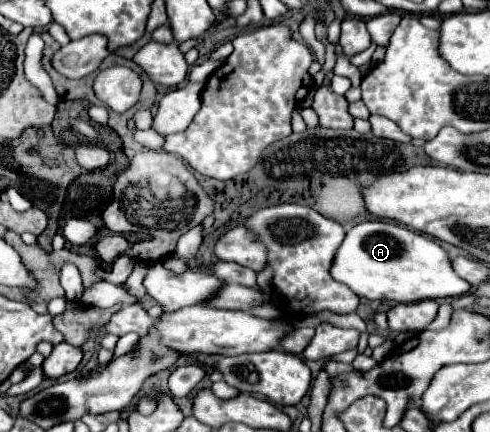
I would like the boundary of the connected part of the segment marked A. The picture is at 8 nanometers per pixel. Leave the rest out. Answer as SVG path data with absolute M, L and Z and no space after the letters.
M363 221L347 231L343 245L331 267L335 281L345 283L359 297L413 303L423 299L461 297L471 291L471 285L455 275L449 253L431 237L409 231L391 221Z

